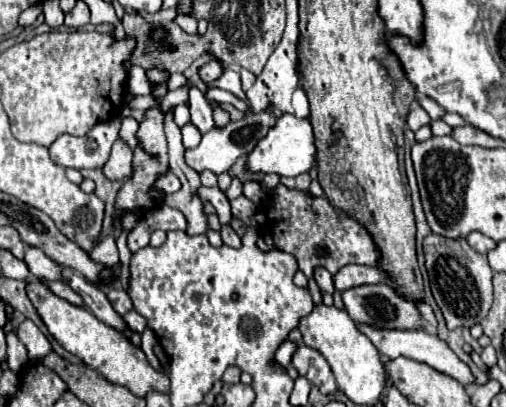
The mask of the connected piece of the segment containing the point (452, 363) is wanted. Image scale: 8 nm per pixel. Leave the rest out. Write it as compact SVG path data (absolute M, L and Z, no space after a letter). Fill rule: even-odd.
M358 325L358 329L376 345L376 349L388 357L388 359L396 359L396 357L408 357L414 359L418 363L426 363L428 367L454 377L456 381L460 381L462 385L468 385L474 381L468 365L464 365L450 349L444 341L440 341L436 335L428 335L424 331L380 331L376 327L368 327L368 325Z

